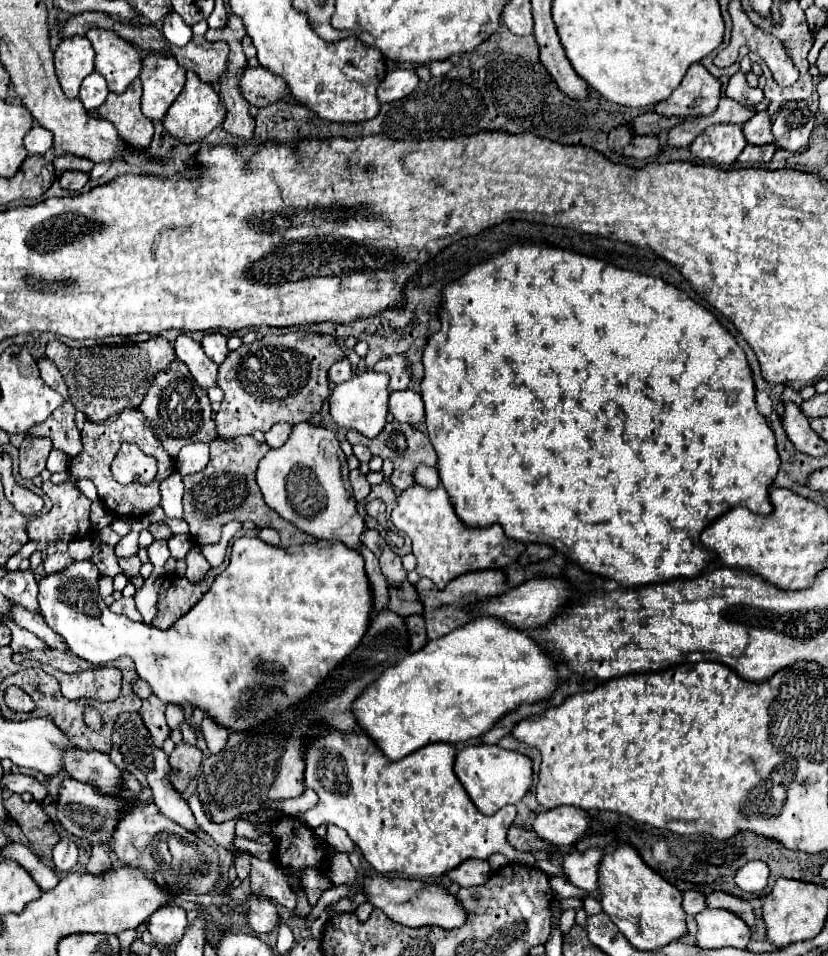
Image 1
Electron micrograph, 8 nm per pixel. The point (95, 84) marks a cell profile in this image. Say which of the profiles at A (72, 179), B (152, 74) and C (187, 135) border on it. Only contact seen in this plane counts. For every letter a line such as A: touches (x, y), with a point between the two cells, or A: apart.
A: apart
B: apart
C: apart

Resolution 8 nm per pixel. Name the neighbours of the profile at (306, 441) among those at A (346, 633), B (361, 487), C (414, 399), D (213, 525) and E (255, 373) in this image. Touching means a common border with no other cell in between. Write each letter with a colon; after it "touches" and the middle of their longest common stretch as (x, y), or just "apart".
A: touches (338, 540)
B: touches (351, 487)
C: apart
D: touches (274, 509)
E: touches (301, 421)

